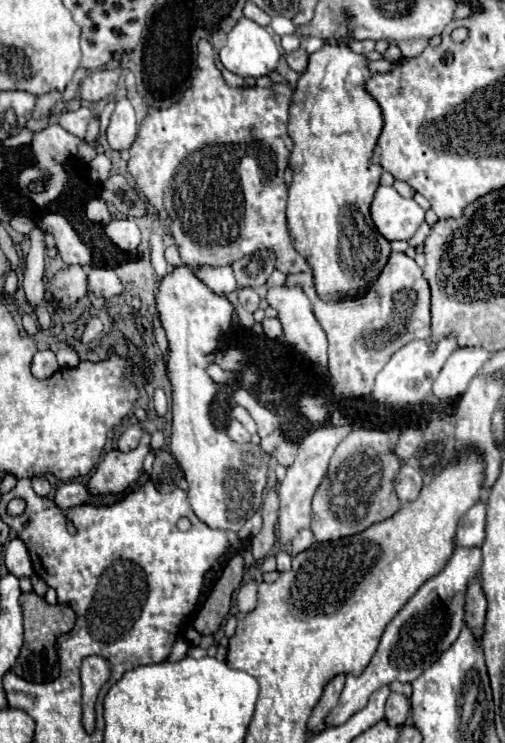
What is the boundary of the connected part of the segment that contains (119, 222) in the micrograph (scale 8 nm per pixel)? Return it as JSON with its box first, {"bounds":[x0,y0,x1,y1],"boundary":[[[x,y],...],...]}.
{"bounds":[106,219,140,251],"boundary":[[[112,219],[106,225],[106,235],[124,251],[136,251],[140,245],[140,229],[132,219]]]}

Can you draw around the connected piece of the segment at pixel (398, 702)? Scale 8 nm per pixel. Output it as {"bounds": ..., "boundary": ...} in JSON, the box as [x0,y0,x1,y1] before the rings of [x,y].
{"bounds":[384,693,410,727],"boundary":[[[392,693],[388,697],[388,703],[386,703],[386,715],[384,715],[384,719],[392,727],[400,727],[400,725],[404,725],[406,717],[408,717],[408,711],[410,711],[410,703],[406,701],[406,697],[400,695],[400,693]]]}

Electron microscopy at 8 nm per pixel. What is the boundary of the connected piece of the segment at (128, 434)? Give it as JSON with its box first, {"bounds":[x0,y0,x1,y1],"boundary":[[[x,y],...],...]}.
{"bounds":[118,425,142,451],"boundary":[[[140,425],[128,427],[128,429],[120,435],[120,439],[118,439],[118,449],[120,449],[120,451],[130,451],[130,449],[134,449],[134,447],[138,445],[138,441],[140,441],[140,435],[142,435],[142,427],[140,427]]]}

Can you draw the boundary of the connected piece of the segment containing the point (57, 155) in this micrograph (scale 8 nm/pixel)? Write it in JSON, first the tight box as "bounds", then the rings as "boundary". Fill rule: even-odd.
{"bounds":[18,123,80,207],"boundary":[[[52,123],[52,125],[48,125],[46,129],[42,129],[40,133],[36,133],[34,139],[32,139],[32,143],[30,143],[30,147],[32,147],[32,153],[34,153],[34,157],[36,157],[36,161],[38,161],[40,171],[22,171],[22,173],[20,173],[18,185],[20,185],[22,195],[26,195],[28,199],[32,199],[32,201],[34,201],[36,205],[40,205],[40,207],[44,207],[46,203],[54,201],[54,199],[62,193],[62,189],[64,189],[64,185],[66,185],[66,173],[64,173],[64,169],[62,169],[62,163],[64,163],[70,155],[76,153],[78,143],[80,143],[80,139],[74,137],[72,133],[64,131],[58,123]],[[36,183],[42,183],[44,189],[34,189]]]}

